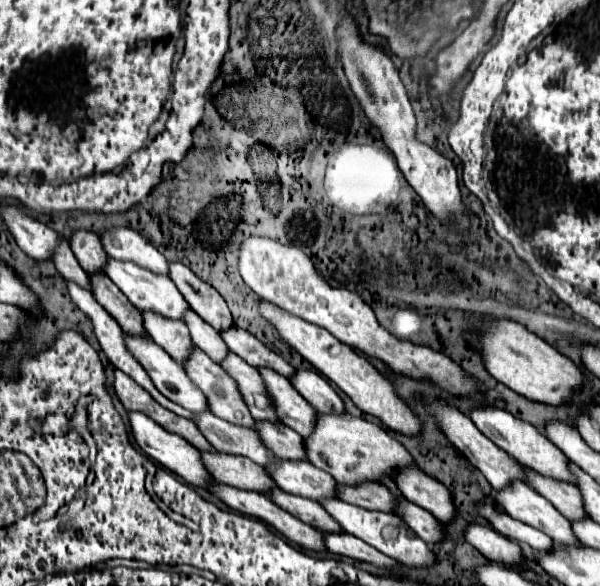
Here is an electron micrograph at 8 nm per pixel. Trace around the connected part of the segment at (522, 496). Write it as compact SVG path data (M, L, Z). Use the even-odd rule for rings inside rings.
M513 484L509 492L497 492L495 498L505 508L505 512L509 512L509 516L545 532L555 542L565 546L581 546L573 534L571 522L529 484Z

